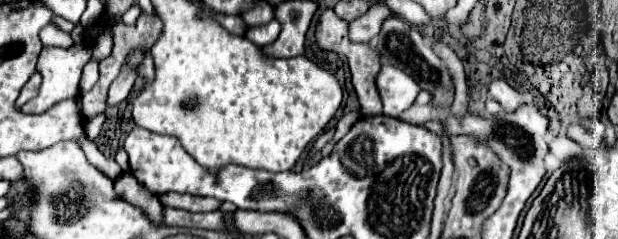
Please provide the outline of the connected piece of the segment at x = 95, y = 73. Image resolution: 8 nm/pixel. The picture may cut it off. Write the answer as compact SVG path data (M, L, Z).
M91 61L86 64L80 79L80 93L89 91L99 79L99 62Z

